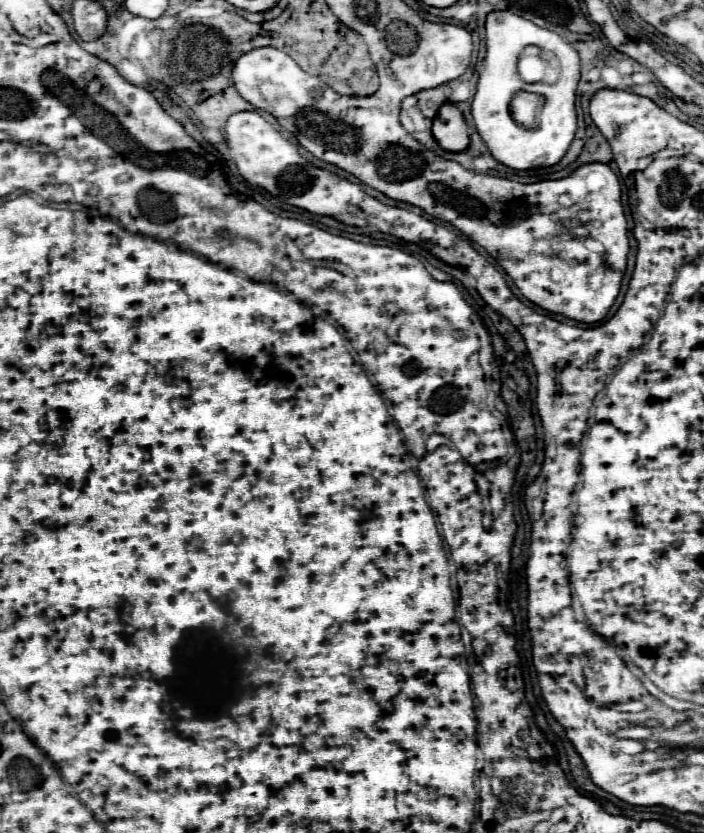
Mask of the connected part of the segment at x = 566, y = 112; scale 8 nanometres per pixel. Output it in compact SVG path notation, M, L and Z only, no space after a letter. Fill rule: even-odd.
M492 11L486 17L486 57L484 69L478 79L476 95L472 99L472 117L478 127L480 137L488 145L490 155L506 167L516 171L550 167L556 165L568 151L576 133L576 85L580 79L580 59L576 49L566 43L558 33L538 27L532 21L512 13L512 11ZM536 45L540 49L552 51L560 61L560 77L554 85L524 83L516 71L518 55L524 47ZM518 91L532 91L544 95L546 103L540 115L540 127L524 129L512 119L510 101Z

